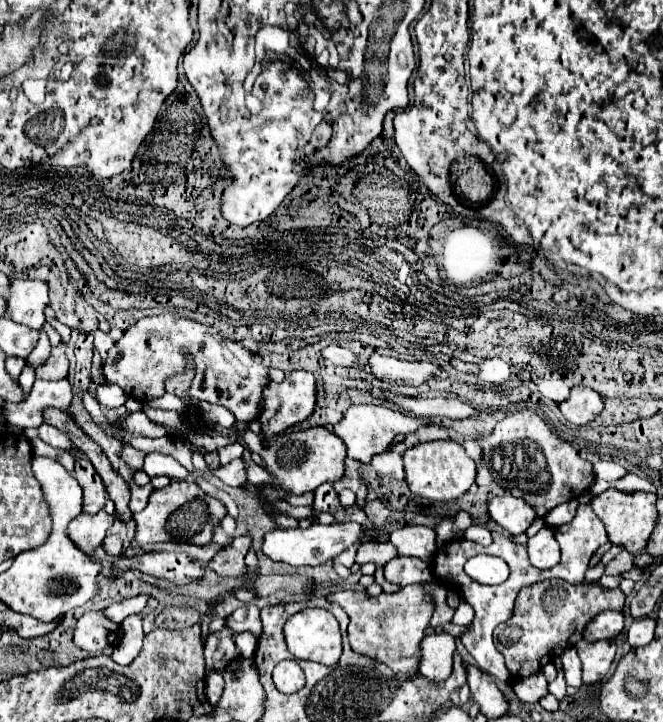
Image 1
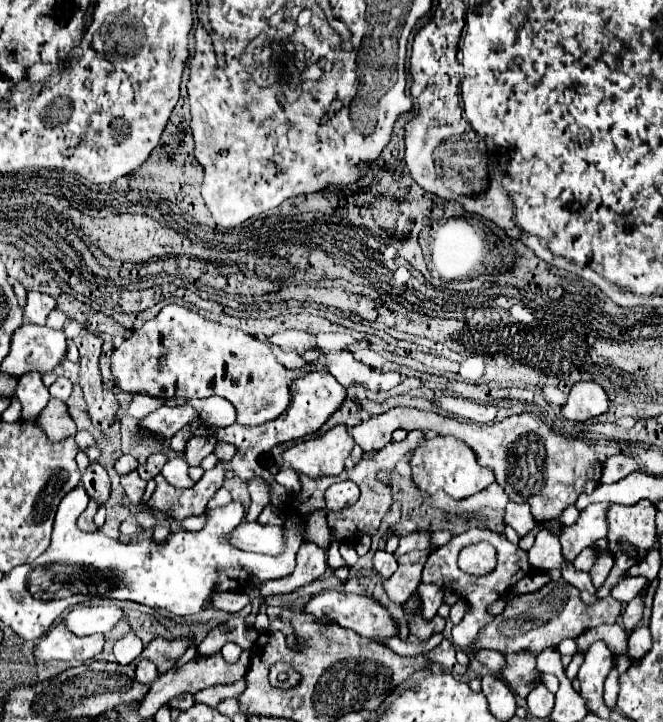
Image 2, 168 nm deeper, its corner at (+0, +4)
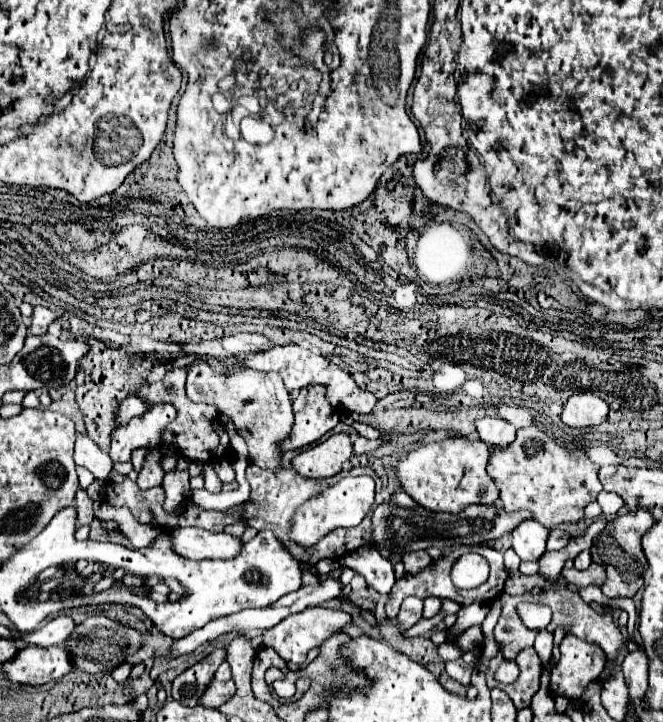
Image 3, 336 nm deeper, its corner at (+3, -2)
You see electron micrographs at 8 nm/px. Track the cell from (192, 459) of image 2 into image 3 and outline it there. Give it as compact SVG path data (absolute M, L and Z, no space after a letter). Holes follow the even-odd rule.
M166 472L164 476L164 490L166 490L166 500L164 500L164 510L170 512L176 502L184 502L186 492L190 490L188 486L188 472Z

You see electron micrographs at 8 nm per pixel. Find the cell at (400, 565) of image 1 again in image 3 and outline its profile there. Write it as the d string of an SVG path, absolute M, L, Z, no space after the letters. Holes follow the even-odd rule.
M372 546L358 548L340 558L340 564L356 570L366 578L366 584L376 588L380 594L388 594L396 582L390 560L382 558L380 552Z

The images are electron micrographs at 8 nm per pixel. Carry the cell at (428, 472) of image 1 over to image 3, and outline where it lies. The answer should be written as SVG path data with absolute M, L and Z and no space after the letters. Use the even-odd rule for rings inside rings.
M448 438L440 444L422 444L396 464L402 488L424 508L434 512L462 512L470 504L492 504L498 488L486 474L490 446L484 442L466 442L464 438Z

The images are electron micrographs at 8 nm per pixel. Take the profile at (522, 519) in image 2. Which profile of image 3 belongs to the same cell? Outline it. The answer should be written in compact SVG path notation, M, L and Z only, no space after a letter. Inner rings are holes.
M524 520L512 532L512 548L522 560L536 560L546 552L548 530L544 530L534 520Z

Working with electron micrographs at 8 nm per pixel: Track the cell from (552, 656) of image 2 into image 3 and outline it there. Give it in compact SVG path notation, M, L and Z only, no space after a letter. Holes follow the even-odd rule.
M540 630L534 642L534 648L540 656L540 662L544 668L552 670L552 634L548 630Z

